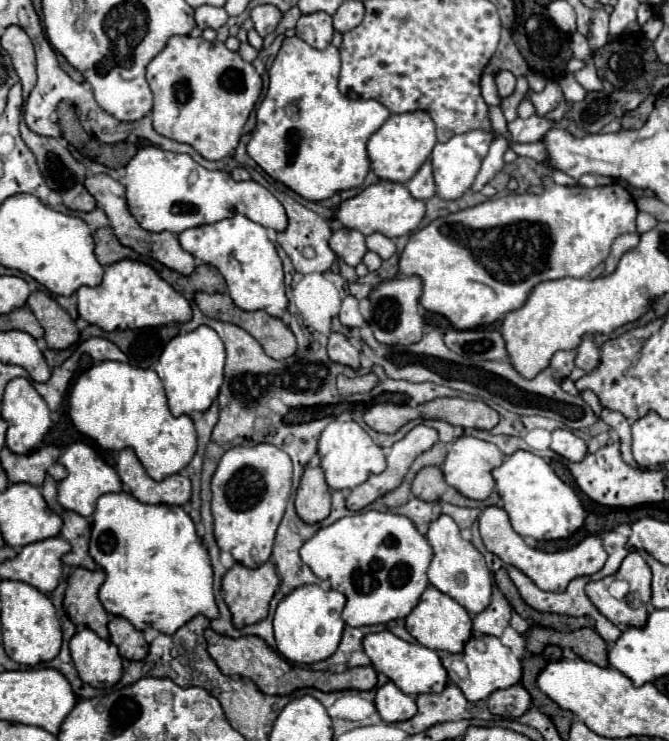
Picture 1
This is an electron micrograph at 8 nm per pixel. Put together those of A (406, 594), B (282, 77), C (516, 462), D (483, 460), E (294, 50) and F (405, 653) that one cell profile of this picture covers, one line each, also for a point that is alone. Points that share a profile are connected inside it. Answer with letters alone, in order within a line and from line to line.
A
B E
C
D
F

